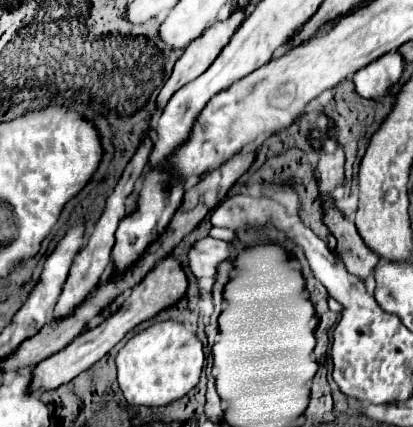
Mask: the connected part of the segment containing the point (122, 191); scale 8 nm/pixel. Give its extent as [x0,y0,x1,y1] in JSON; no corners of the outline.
[52,139,152,317]

